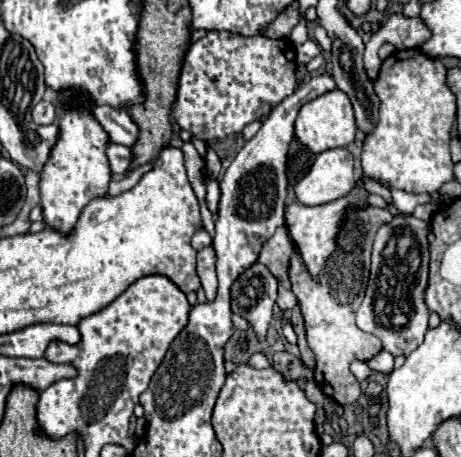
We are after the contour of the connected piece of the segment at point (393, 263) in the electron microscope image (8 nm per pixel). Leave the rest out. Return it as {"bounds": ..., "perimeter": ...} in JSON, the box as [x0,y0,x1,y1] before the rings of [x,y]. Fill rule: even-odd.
{"bounds":[356,214,430,356],"perimeter":[[[396,214],[378,228],[374,238],[370,280],[362,306],[356,312],[356,324],[360,330],[380,338],[384,350],[392,356],[408,356],[414,352],[422,344],[428,328],[430,310],[424,302],[430,262],[428,232],[428,222],[418,220],[412,214]]]}

